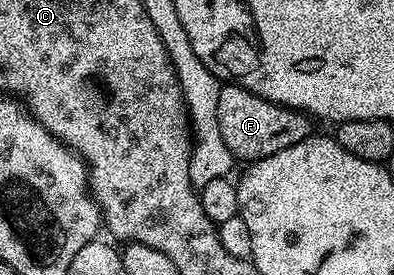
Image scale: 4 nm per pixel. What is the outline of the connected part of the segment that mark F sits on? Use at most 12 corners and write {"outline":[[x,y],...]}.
{"outline":[[222,86],[219,133],[238,160],[315,131],[306,112]]}

